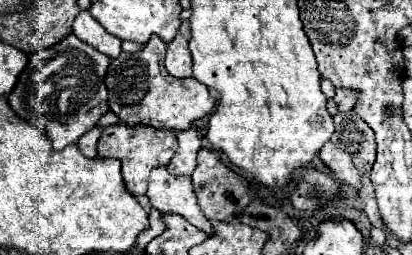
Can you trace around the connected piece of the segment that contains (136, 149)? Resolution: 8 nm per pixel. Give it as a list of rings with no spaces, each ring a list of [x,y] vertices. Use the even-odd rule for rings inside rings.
[[[112,125],[102,131],[98,139],[98,155],[100,157],[112,157],[122,163],[122,177],[126,181],[126,187],[132,195],[144,195],[148,189],[148,175],[158,165],[168,165],[172,155],[176,153],[176,133],[174,131],[162,131],[154,127],[128,127],[128,125]]]

